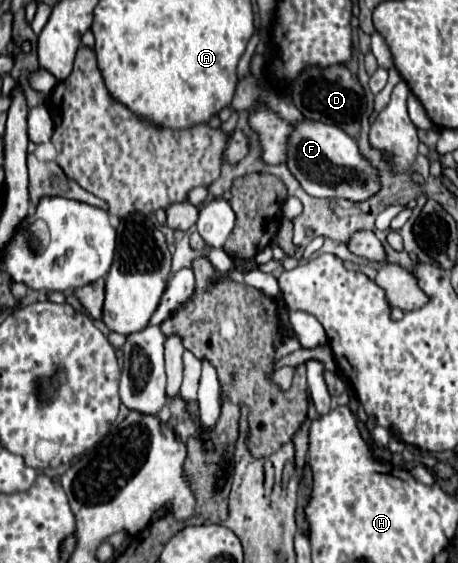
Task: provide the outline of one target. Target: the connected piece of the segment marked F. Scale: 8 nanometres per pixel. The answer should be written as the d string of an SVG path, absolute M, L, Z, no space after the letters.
M312 120L296 122L288 140L286 166L296 176L300 186L316 198L344 198L348 202L360 204L374 198L382 188L378 168L374 168L370 160L360 154L360 148L352 136L332 124Z

